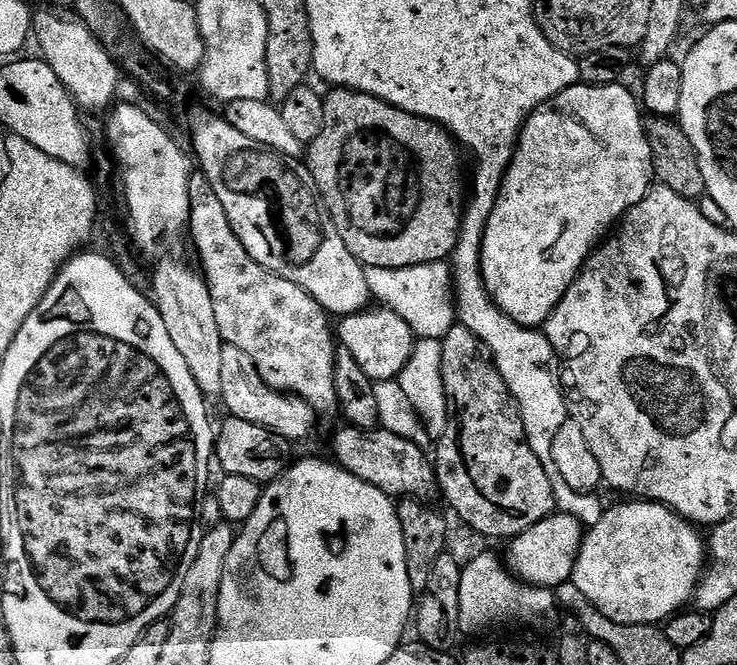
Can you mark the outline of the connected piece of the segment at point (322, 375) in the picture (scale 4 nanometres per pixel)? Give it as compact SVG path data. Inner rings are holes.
M199 170L193 171L190 178L190 218L186 232L192 235L192 244L200 259L199 271L214 302L214 319L224 343L238 346L238 350L250 358L266 386L306 401L317 417L335 417L340 406L338 394L334 394L334 362L338 346L334 341L333 325L332 328L328 325L328 313L310 298L310 294L306 294L306 290L294 286L294 282L286 282L286 278L278 278L278 274L258 266L258 262L246 254L222 210L222 202L218 202L218 194L214 194L214 186L210 186Z

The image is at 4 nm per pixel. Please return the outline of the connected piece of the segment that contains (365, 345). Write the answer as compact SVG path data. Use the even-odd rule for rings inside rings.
M385 308L375 309L374 317L367 313L345 316L338 324L338 340L348 349L358 366L373 383L397 379L406 362L415 353L416 336L412 328L400 315Z

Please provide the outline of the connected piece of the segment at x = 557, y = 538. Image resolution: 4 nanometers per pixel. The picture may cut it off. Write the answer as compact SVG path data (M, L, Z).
M557 511L542 522L530 526L530 530L511 537L512 549L508 552L508 558L506 557L507 563L511 571L525 584L555 590L559 584L571 581L585 535L586 529L583 524L572 516Z

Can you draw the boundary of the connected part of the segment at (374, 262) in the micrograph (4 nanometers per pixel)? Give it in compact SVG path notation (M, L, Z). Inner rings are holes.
M342 88L329 92L332 93L327 93L324 96L326 122L322 134L318 134L318 138L314 138L314 142L307 145L306 148L309 172L307 175L311 177L311 183L317 193L326 201L327 215L332 217L332 224L337 228L342 240L346 242L350 254L354 254L356 261L364 265L365 268L405 268L406 266L422 266L423 264L438 264L447 261L451 257L453 249L456 248L456 242L460 237L462 201L466 196L465 181L464 184L460 181L460 155L462 152L456 139L452 137L452 133L447 132L434 120L424 120L406 110L398 110L365 92L355 92L352 88ZM336 215L340 215L344 220L354 219L354 228L346 228Z

